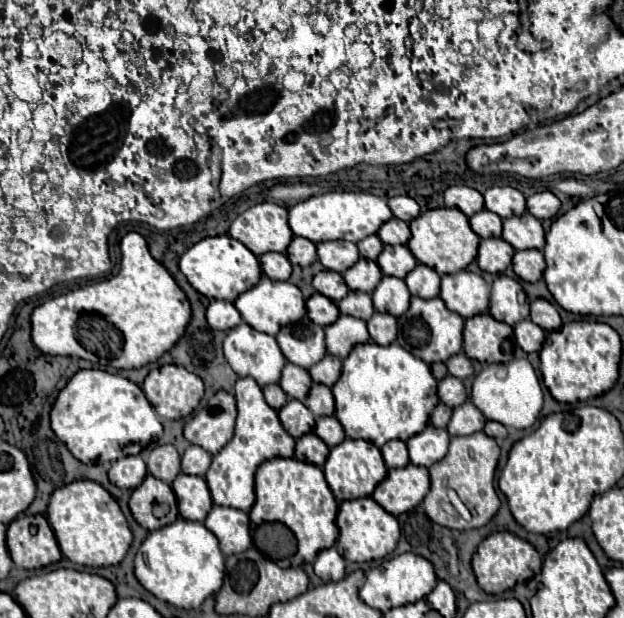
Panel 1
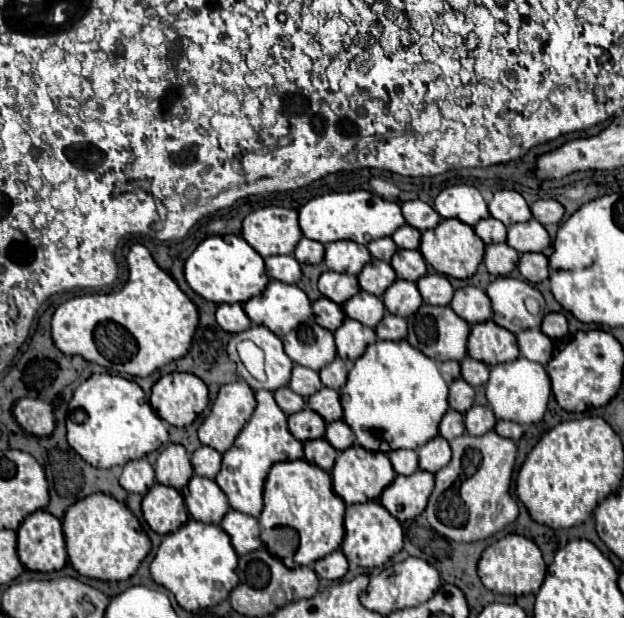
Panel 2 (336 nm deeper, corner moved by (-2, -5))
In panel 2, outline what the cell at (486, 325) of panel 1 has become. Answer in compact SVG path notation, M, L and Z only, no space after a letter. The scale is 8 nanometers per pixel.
M484 321L474 325L470 331L468 355L486 365L498 365L514 361L520 351L516 337L508 329L496 325L494 321Z

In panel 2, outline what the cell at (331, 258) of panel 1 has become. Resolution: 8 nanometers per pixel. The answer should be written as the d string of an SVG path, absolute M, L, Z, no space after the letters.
M334 241L326 245L324 263L336 273L358 275L362 267L372 259L366 245L354 241Z

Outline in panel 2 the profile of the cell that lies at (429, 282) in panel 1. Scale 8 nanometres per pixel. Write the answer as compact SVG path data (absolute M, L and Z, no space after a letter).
M440 273L424 275L422 279L418 279L416 285L424 297L424 303L430 303L430 305L448 305L454 295L454 287L450 285L448 277Z

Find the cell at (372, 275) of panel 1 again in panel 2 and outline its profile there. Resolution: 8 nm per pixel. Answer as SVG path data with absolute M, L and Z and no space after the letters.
M372 259L370 263L366 263L366 267L360 271L358 275L360 287L376 297L382 297L382 293L396 281L396 273L390 267L390 263L380 261L380 259Z

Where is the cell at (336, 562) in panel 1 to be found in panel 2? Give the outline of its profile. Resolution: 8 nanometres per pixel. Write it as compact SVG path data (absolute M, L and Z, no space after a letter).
M338 549L338 551L322 557L320 561L316 561L314 571L316 571L322 579L330 579L330 581L342 579L342 577L348 573L348 559L346 559L346 555L342 555L342 551Z

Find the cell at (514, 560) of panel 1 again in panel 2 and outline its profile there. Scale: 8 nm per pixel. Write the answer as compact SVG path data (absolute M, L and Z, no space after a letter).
M510 533L506 537L502 537L500 541L486 547L486 551L482 553L480 563L478 563L478 573L480 573L482 583L494 593L526 595L526 593L536 593L540 589L540 585L546 577L546 563L534 541L530 541L522 535Z

